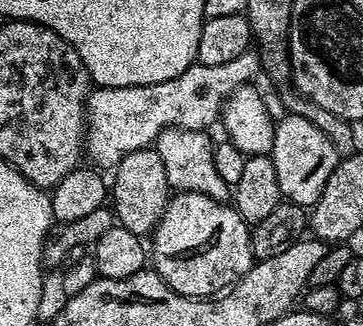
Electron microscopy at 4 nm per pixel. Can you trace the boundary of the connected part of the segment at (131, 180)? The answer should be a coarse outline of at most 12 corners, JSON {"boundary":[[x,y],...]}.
{"boundary":[[153,147],[115,166],[116,222],[154,234],[173,196]]}

